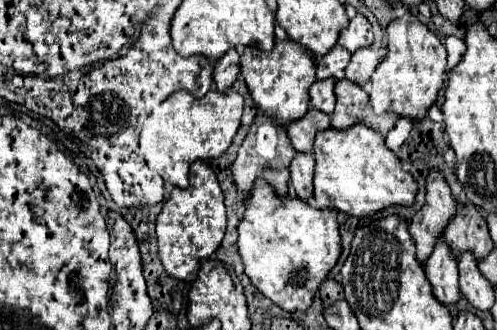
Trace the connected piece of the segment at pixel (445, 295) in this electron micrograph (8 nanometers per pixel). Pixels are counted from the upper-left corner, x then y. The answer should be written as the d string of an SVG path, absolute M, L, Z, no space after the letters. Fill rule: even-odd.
M440 239L430 255L430 259L424 265L426 277L432 285L432 293L434 297L450 307L456 305L456 301L460 299L460 287L458 287L458 267L456 267L456 259L450 253L450 247L446 245L444 239Z

